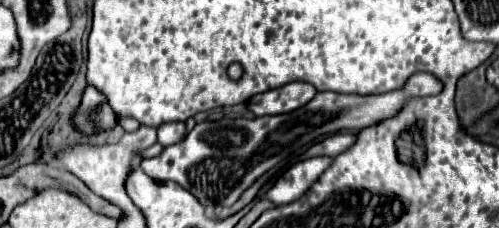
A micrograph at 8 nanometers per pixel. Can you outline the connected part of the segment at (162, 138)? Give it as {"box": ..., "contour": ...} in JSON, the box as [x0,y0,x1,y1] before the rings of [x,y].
{"box":[158,122,188,146],"contour":[[[168,122],[158,128],[158,142],[162,146],[168,146],[174,142],[180,142],[186,134],[188,134],[188,130],[186,130],[184,122]]]}

